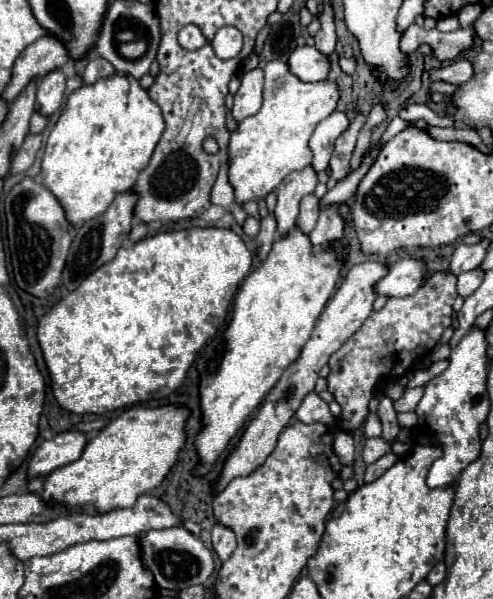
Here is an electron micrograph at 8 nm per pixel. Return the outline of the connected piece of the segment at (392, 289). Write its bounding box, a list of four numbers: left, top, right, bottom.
[376,259,426,297]

